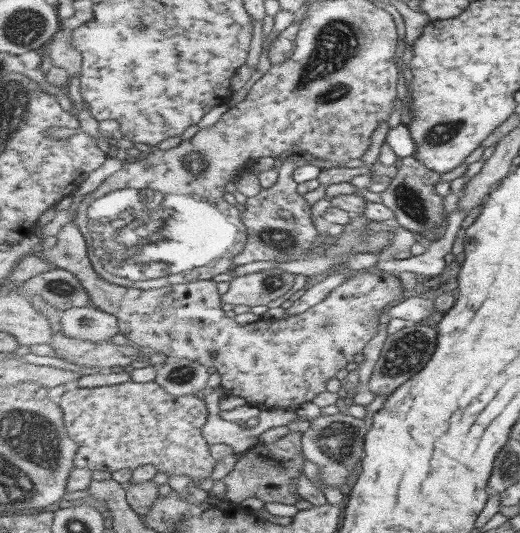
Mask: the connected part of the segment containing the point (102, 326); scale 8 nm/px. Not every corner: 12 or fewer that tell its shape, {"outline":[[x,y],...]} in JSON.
{"outline":[[99,307],[62,311],[63,332],[103,344],[120,320]]}

